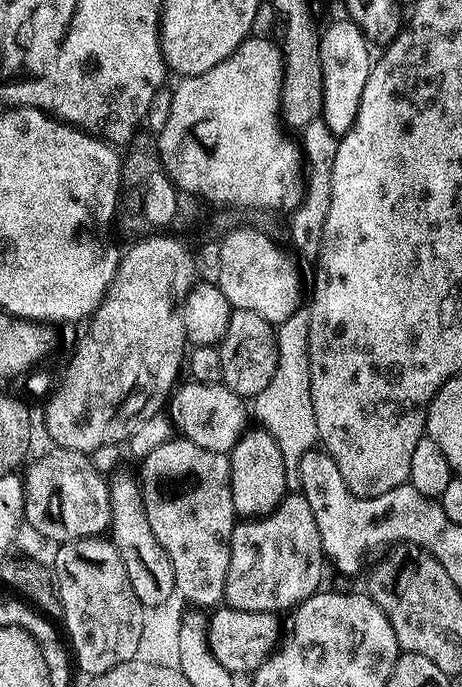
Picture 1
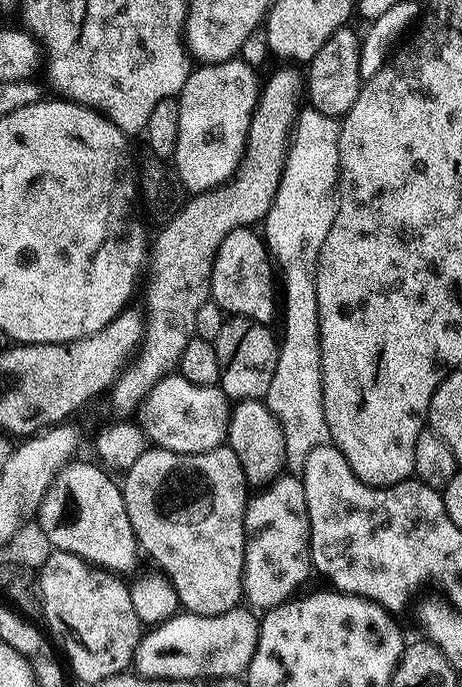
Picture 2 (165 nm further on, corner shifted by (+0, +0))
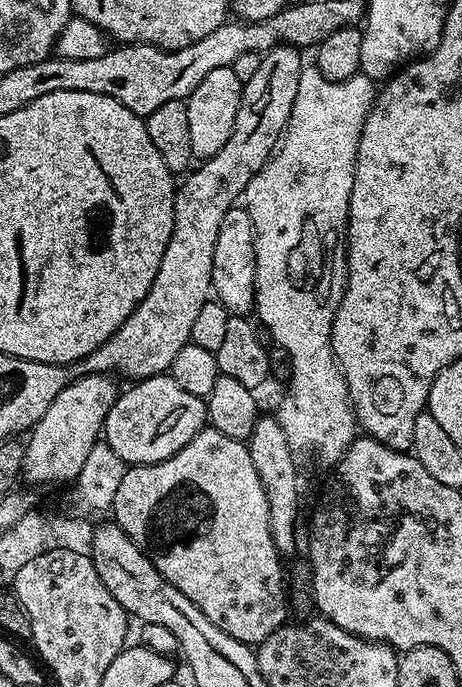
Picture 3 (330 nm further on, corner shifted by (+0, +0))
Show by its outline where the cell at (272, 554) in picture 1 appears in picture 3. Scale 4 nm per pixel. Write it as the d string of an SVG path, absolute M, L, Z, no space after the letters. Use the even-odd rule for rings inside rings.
M257 415L256 425L246 443L254 462L254 470L258 470L258 478L262 478L262 486L266 490L266 506L270 510L270 534L274 538L274 546L282 554L288 554L296 548L296 519L300 516L300 488L296 485L298 461L292 456L290 442L286 442L286 434L275 415Z

